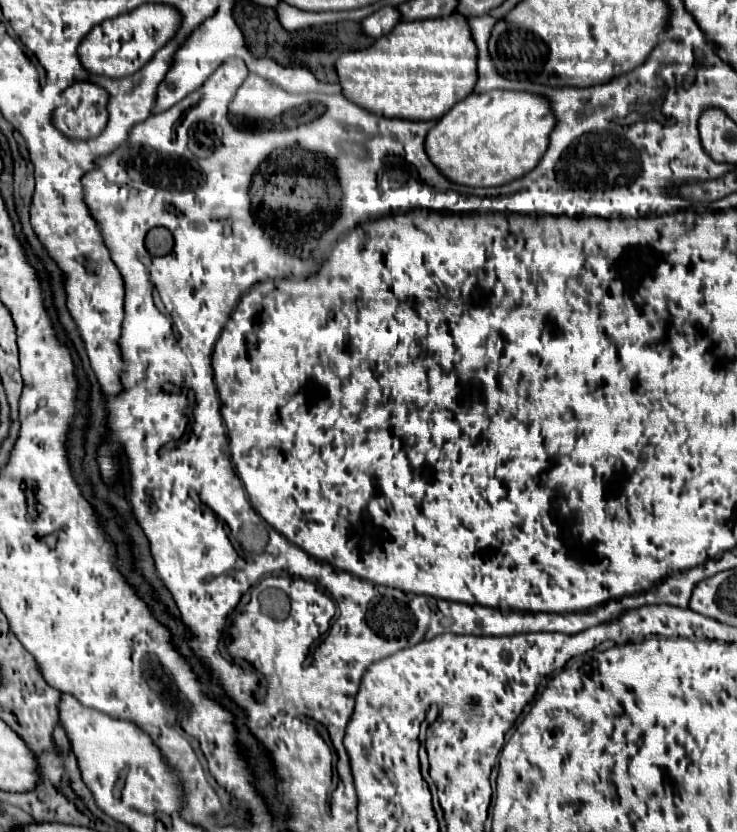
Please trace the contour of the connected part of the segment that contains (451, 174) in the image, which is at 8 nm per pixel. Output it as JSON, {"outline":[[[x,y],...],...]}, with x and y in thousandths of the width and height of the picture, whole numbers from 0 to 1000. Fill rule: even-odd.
{"outline":[[[666,108],[620,123],[579,159],[577,183],[588,200],[612,219],[639,226],[691,221],[729,200],[745,173],[753,142],[742,120],[718,111]]]}

